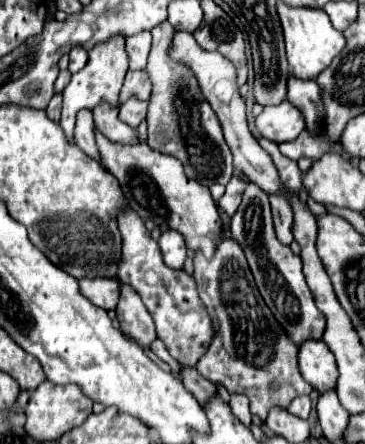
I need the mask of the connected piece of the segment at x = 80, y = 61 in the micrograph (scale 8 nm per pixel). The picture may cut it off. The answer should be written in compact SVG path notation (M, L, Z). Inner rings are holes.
M72 47L72 51L70 51L70 65L68 65L70 73L80 71L86 65L86 61L88 61L86 49L84 47Z

